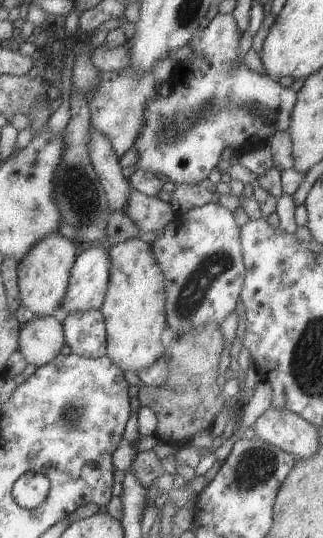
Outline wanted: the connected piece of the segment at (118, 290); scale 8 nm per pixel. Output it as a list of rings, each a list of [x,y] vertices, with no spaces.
[[[138,236],[131,237],[107,250],[109,257],[109,277],[105,295],[100,305],[105,324],[107,342],[106,355],[119,369],[130,370],[134,374],[137,370],[147,369],[156,358],[163,356],[163,347],[160,343],[160,334],[166,326],[165,296],[163,272],[156,264],[151,244]]]

